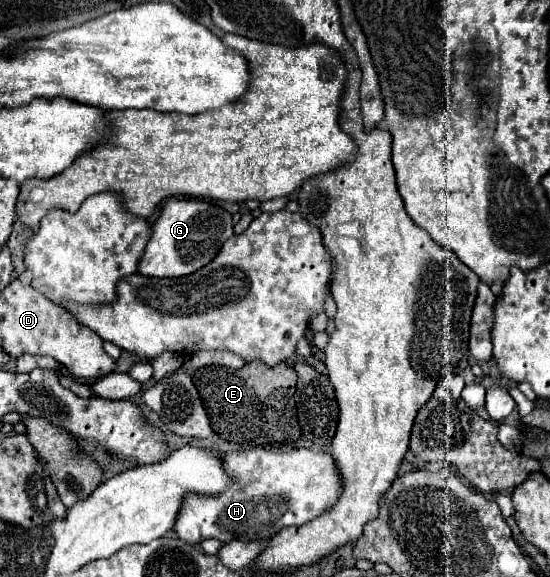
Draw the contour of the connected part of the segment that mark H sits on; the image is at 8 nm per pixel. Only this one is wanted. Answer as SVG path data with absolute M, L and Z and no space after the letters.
M260 448L248 450L248 452L226 452L224 466L230 474L234 474L238 478L236 484L230 486L218 498L190 494L184 500L184 506L178 514L176 528L174 528L174 532L180 536L180 540L186 540L188 544L198 544L204 538L216 538L220 542L266 540L266 538L272 538L276 532L280 532L286 526L300 526L300 524L310 522L312 518L320 516L336 502L336 496L342 490L338 470L328 452L312 452L308 448L294 448L290 452L268 452L268 450L260 450Z

